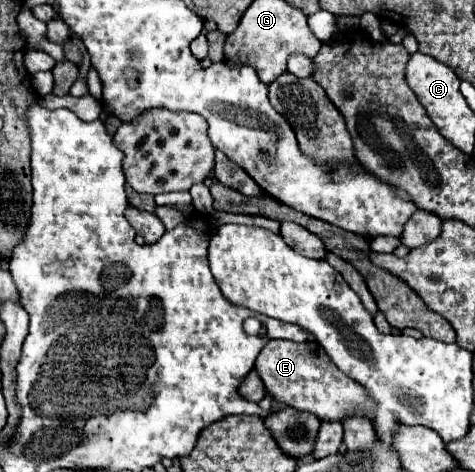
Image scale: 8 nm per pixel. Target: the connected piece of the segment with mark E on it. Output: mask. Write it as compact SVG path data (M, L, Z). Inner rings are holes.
M272 339L260 351L256 359L256 371L260 373L266 391L288 407L310 411L322 421L342 421L342 417L352 411L362 411L368 419L372 419L374 401L370 401L368 393L362 391L362 385L356 385L356 381L346 377L330 361L318 343L292 343L286 339Z

